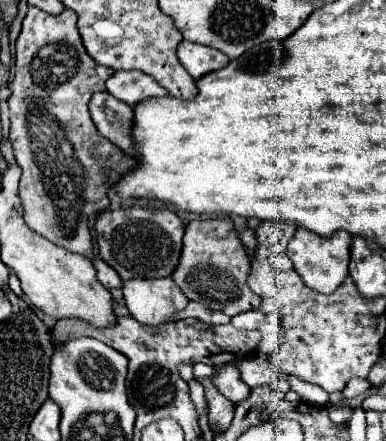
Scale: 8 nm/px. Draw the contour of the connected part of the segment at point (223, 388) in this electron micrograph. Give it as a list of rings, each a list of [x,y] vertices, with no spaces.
[[[225,363],[217,369],[215,373],[215,387],[219,389],[219,393],[227,399],[233,401],[233,405],[237,405],[239,401],[247,399],[251,389],[241,381],[239,377],[239,369],[233,367],[231,363]]]

